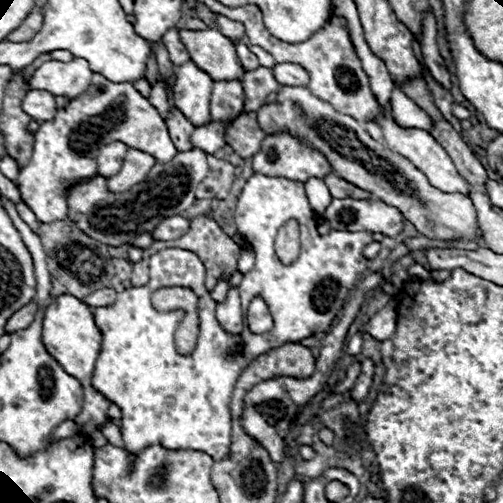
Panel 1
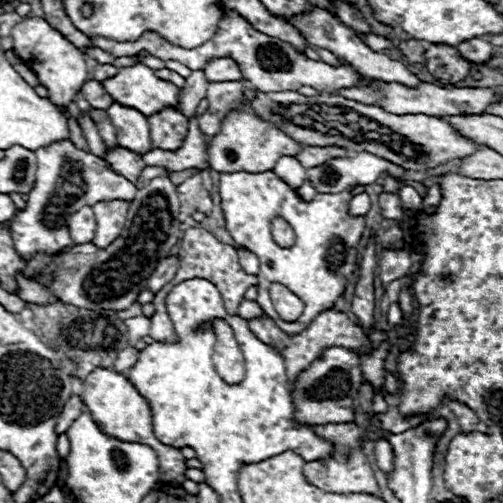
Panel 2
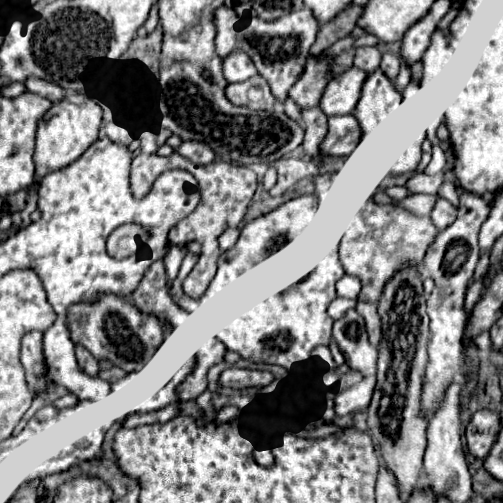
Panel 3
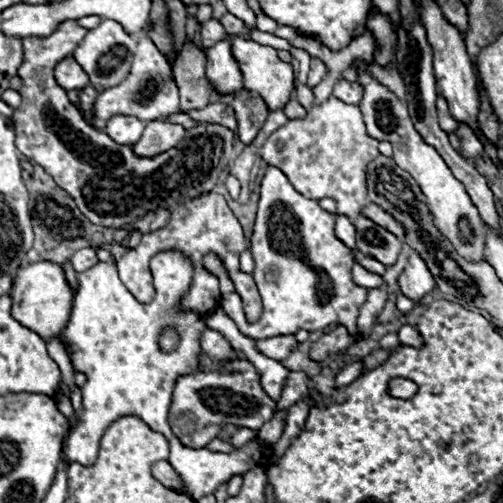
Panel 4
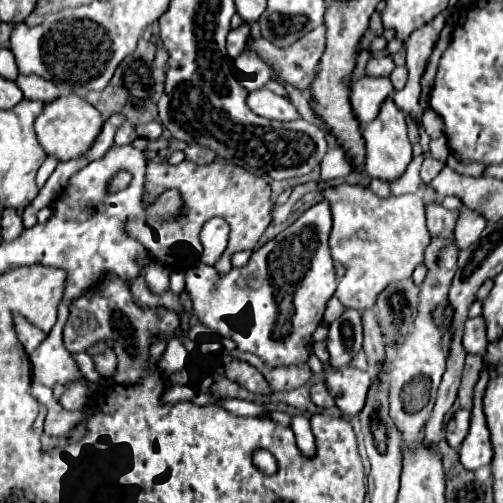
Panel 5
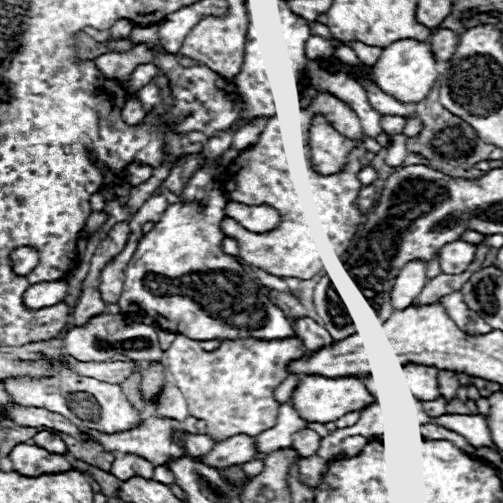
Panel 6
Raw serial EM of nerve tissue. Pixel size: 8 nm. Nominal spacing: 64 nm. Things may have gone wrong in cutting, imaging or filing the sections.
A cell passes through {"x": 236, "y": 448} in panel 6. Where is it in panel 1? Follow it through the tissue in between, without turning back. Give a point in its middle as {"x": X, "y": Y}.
{"x": 294, "y": 75}

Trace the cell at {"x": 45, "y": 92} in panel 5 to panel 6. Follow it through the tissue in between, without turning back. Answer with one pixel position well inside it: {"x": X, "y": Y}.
{"x": 443, "y": 42}

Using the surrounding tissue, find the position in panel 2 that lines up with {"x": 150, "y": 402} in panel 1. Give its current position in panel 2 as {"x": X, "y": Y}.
{"x": 223, "y": 431}

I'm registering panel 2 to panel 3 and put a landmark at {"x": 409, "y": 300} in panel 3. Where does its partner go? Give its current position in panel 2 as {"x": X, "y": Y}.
{"x": 315, "y": 112}

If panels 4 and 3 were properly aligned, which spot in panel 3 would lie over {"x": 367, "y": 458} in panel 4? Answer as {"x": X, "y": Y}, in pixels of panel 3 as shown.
{"x": 192, "y": 486}

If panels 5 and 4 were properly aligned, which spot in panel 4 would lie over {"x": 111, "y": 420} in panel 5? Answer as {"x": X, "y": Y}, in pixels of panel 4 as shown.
{"x": 273, "y": 470}

